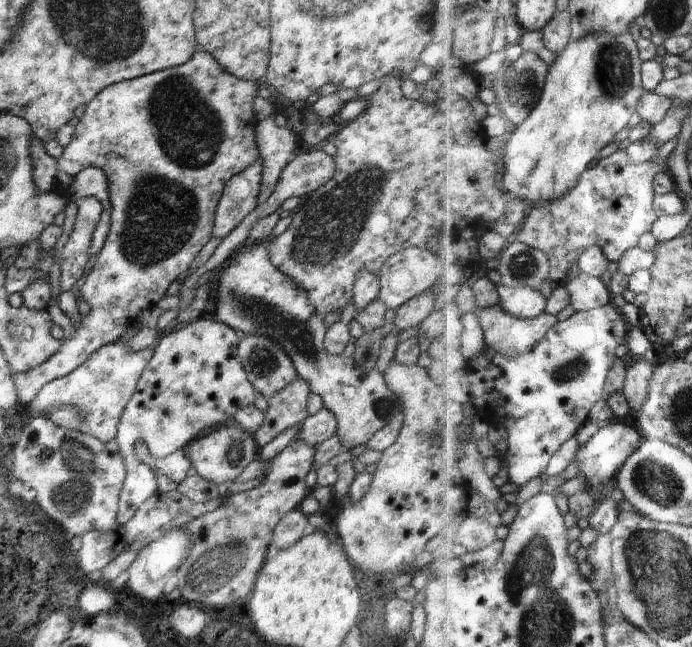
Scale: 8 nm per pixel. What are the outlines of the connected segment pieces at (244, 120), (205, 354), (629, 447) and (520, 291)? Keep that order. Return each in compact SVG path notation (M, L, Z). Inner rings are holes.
M202 49L196 50L190 57L188 62L180 66L172 67L171 69L156 71L155 73L144 75L143 77L135 78L134 80L124 81L107 86L101 90L86 106L84 114L79 120L79 124L75 126L75 133L70 141L70 144L63 148L62 156L57 160L57 168L62 172L74 178L81 170L92 165L98 167L106 176L109 186L109 201L111 204L111 223L109 233L104 243L103 249L97 254L96 262L94 262L92 271L89 272L82 282L79 283L76 291L63 290L58 295L57 304L62 312L70 318L76 333L70 339L63 340L61 349L53 354L44 364L33 368L25 373L14 373L13 381L16 385L17 400L25 406L36 398L36 395L49 382L57 378L70 374L84 362L88 360L98 349L104 345L109 345L118 342L122 336L122 332L126 328L132 328L132 324L138 322L138 316L143 310L155 308L156 303L164 298L168 286L176 279L180 279L180 275L190 268L190 264L198 253L211 238L213 231L213 224L215 221L215 214L217 211L217 204L222 196L226 183L239 172L242 172L247 166L260 157L256 142L256 123L257 116L252 111L254 98L257 97L258 89L255 82L245 81L244 79L236 78L229 74L224 67L208 52ZM77 294L82 297L90 306L90 313L81 316L78 313L76 306Z
M199 316L190 320L179 330L166 334L154 348L155 353L148 361L141 378L138 379L135 393L121 414L115 438L127 472L119 494L117 508L117 523L120 526L124 526L146 500L157 493L157 474L152 469L146 468L134 452L134 442L138 438L146 442L152 458L163 459L176 451L185 450L188 444L194 439L200 438L200 435L206 435L216 428L233 423L233 416L238 410L248 405L254 405L257 390L247 379L247 374L237 355L240 341L240 336L237 336L229 326Z
M610 424L602 428L578 456L582 474L594 484L608 486L640 444L642 434L628 424Z
M502 286L500 288L502 296L506 298L506 308L518 318L538 318L540 314L546 312L548 300L538 292L538 290L528 287L510 288Z

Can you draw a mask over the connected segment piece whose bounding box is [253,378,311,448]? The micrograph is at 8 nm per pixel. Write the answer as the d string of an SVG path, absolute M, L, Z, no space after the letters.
M297 378L286 388L267 398L268 410L264 412L262 426L253 434L258 447L266 446L279 434L299 426L308 416L306 404L311 393L305 380Z

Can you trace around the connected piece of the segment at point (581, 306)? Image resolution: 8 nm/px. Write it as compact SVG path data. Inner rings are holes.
M580 272L576 278L568 278L568 290L572 294L576 310L594 310L600 306L606 306L612 302L610 286L604 284L604 280L598 280L594 276L588 276Z

